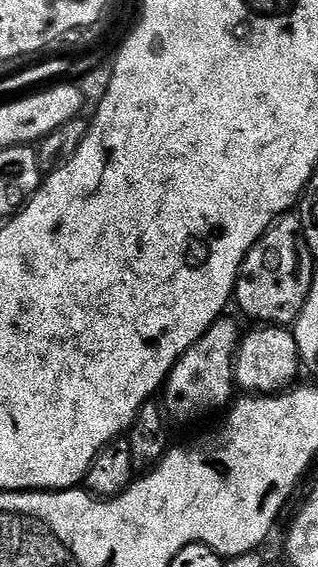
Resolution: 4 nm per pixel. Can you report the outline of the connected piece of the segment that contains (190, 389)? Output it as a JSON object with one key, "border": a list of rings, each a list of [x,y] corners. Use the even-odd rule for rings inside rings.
{"border":[[[221,317],[186,349],[162,388],[162,407],[165,414],[180,423],[188,423],[200,419],[221,409],[225,410],[233,400],[235,379],[232,366],[235,363],[237,347],[242,338],[242,331],[236,328],[236,323],[229,317]]]}

